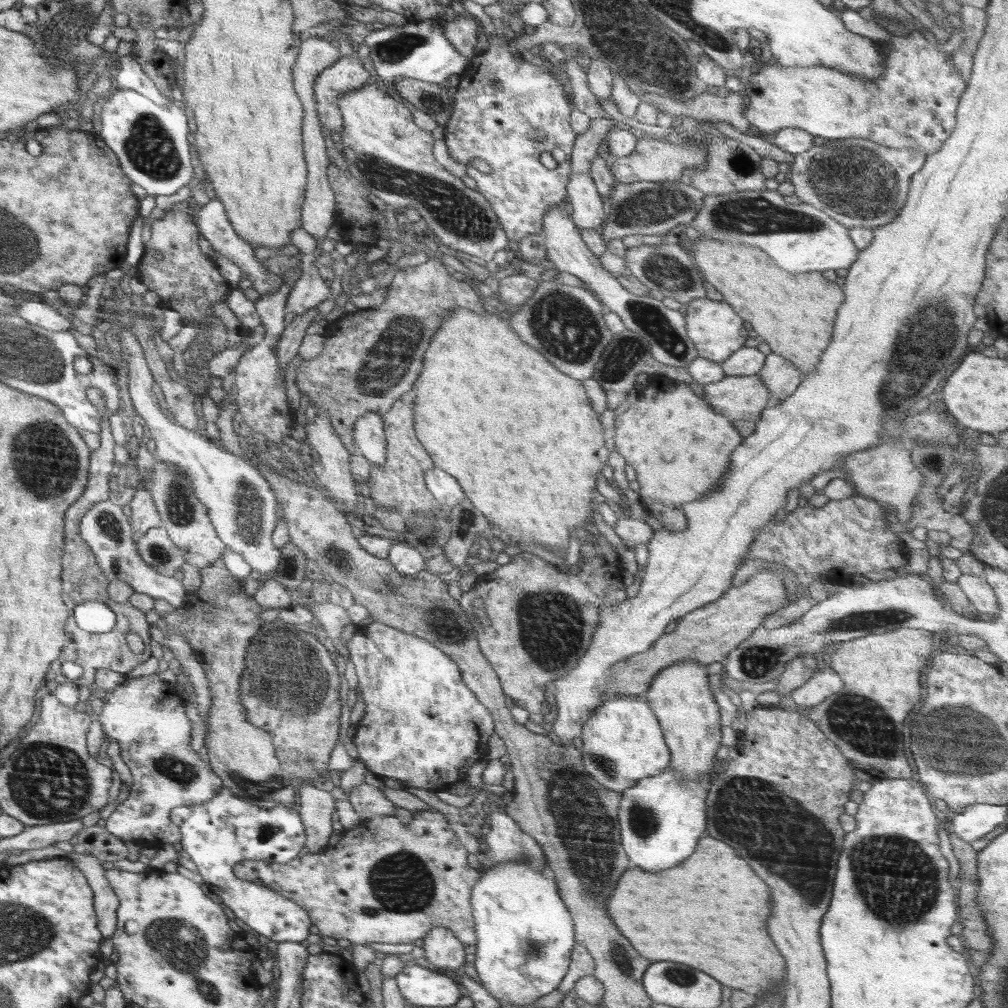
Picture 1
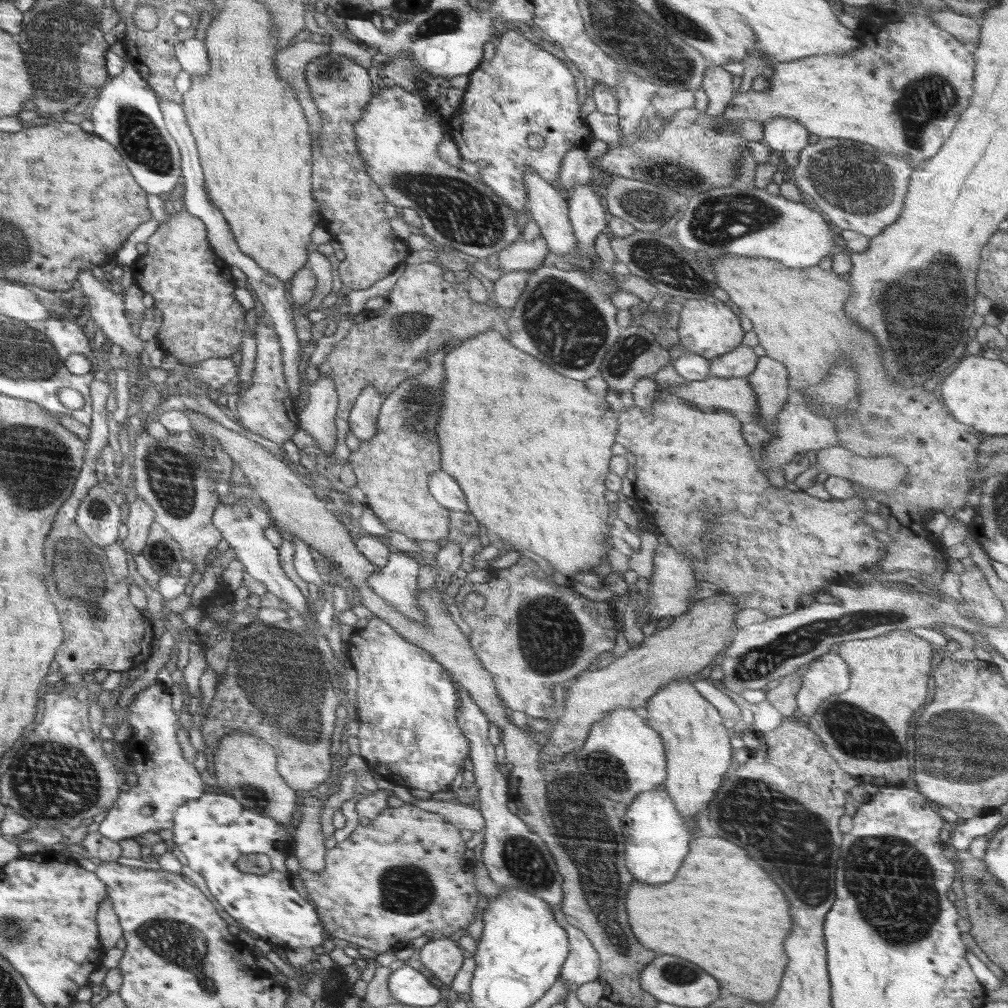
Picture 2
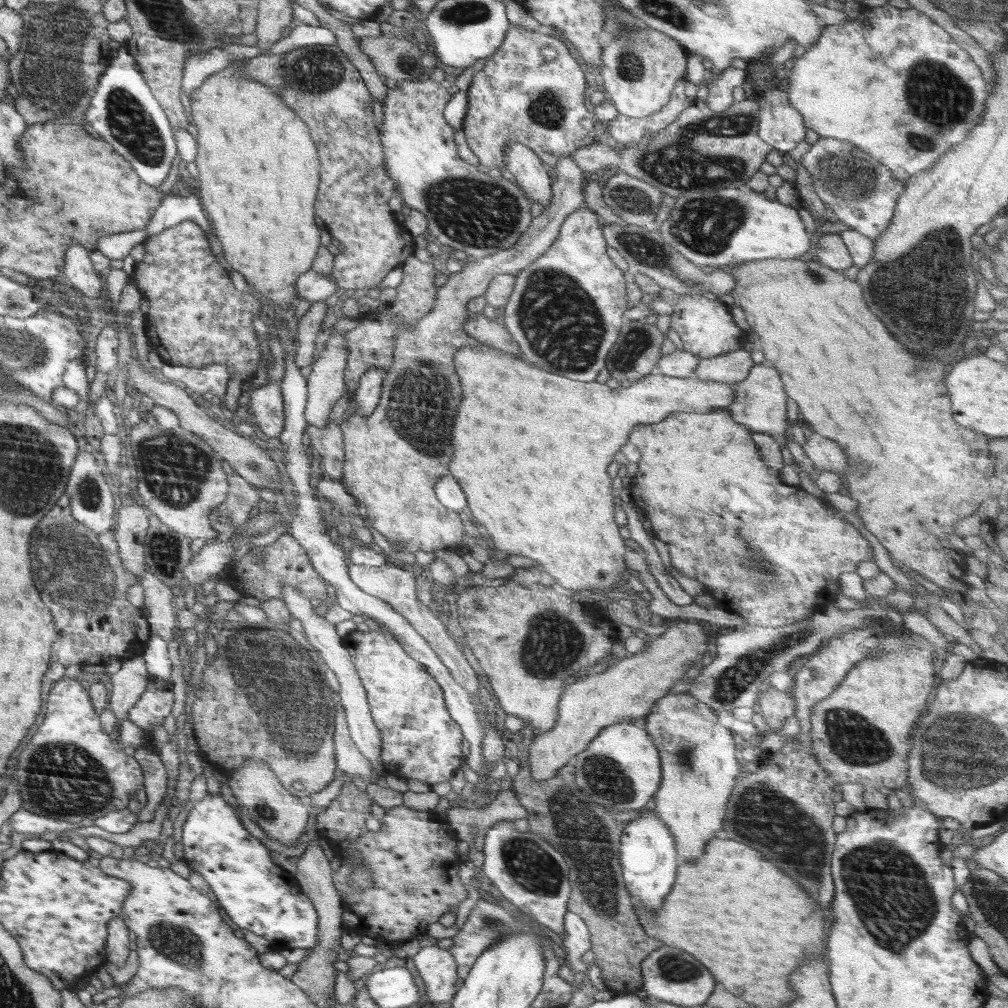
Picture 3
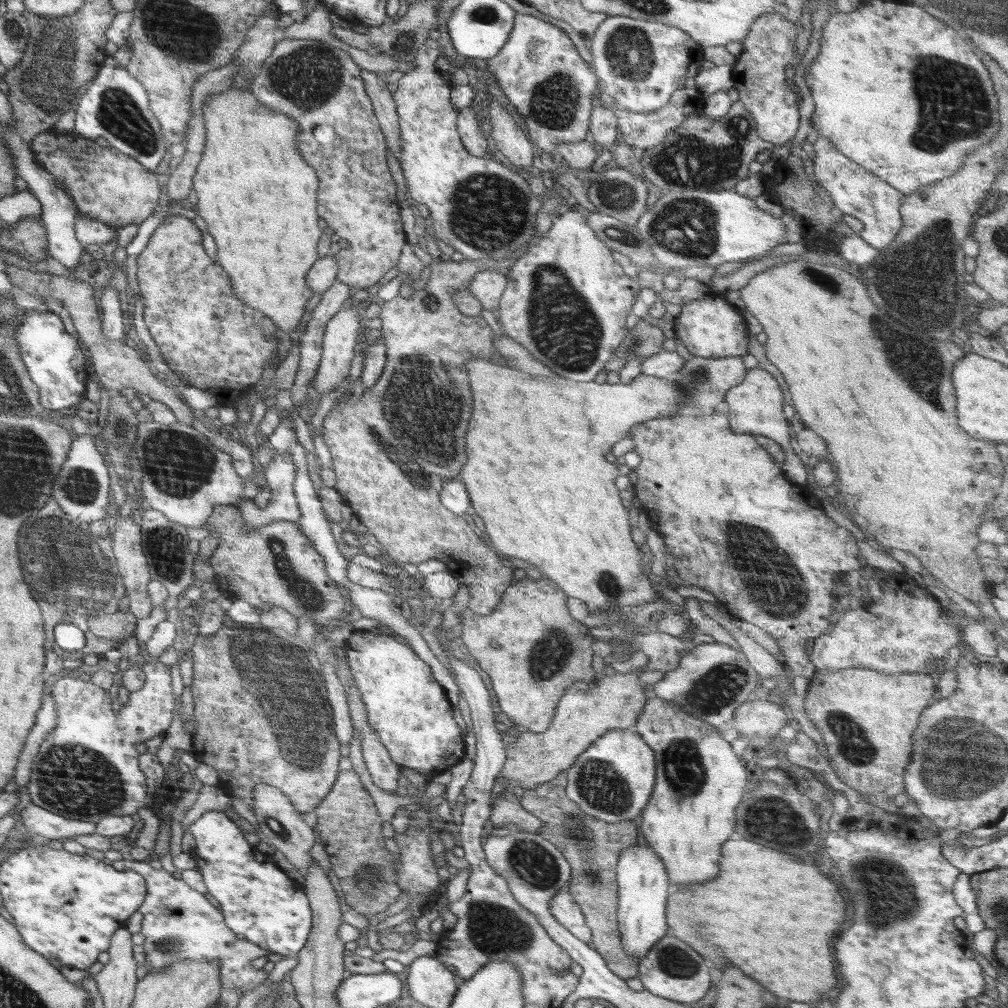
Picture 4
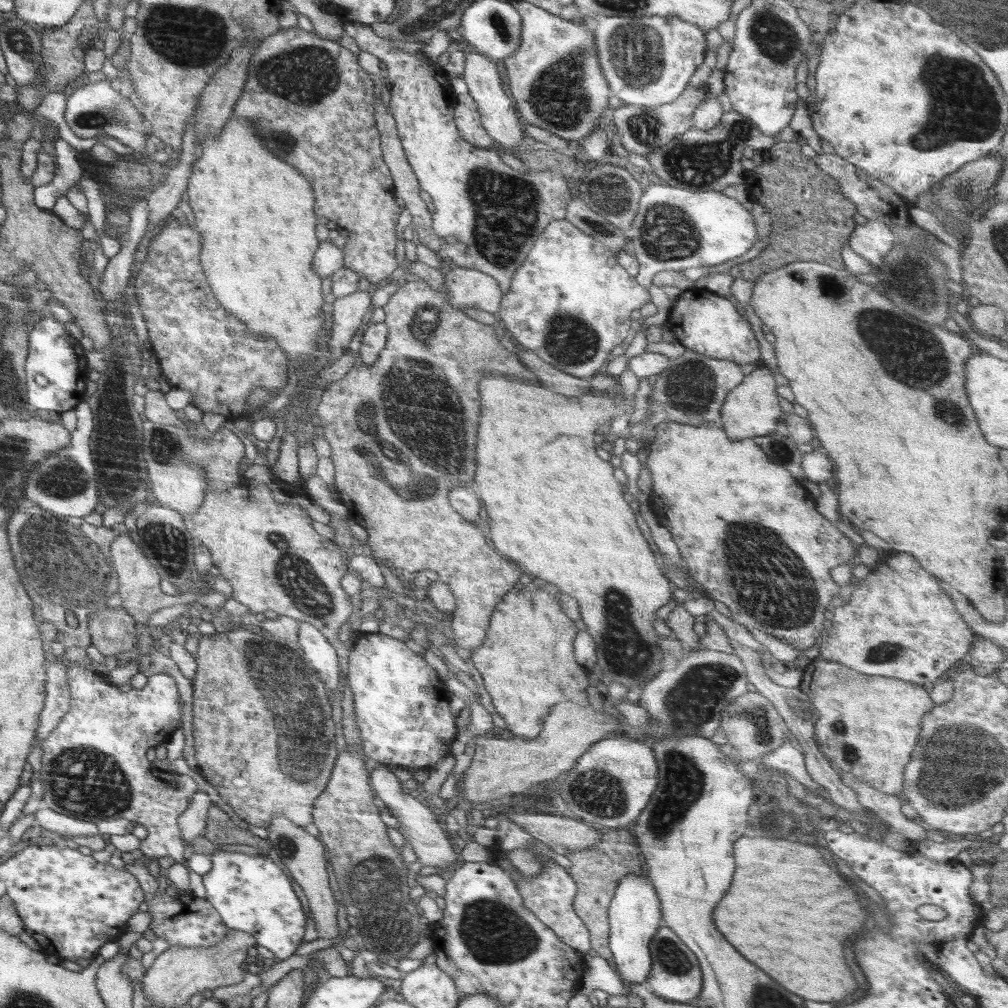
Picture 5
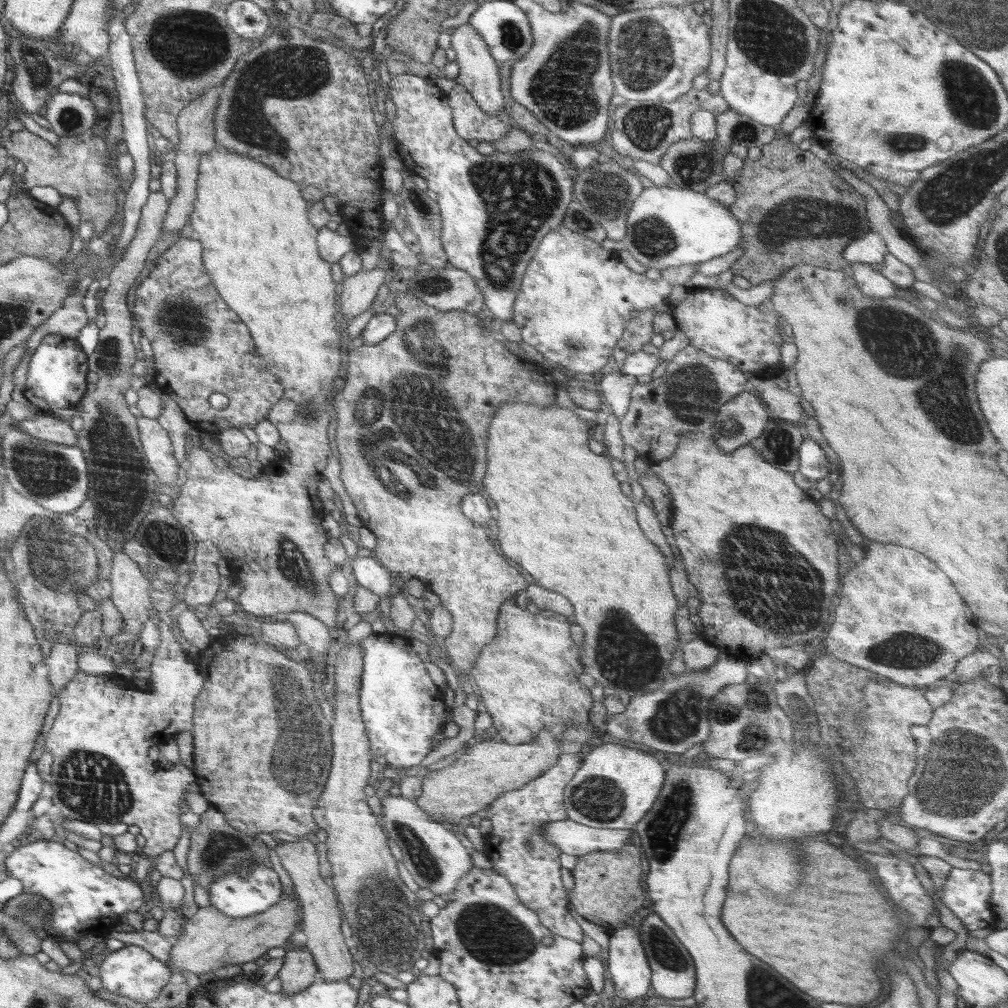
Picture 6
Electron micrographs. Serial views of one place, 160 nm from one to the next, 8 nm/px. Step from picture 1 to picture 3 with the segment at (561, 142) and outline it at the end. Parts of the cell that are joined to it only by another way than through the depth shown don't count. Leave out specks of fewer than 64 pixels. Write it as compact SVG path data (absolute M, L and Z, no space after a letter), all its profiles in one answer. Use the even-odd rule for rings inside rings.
M510 26L506 31L502 45L487 58L484 68L474 72L472 83L467 90L468 111L463 123L463 133L466 142L478 157L481 169L498 168L506 171L505 152L515 142L531 148L536 156L550 170L558 159L570 156L579 148L584 148L596 140L594 131L594 116L584 105L584 90L587 81L584 69L560 38L550 36L544 29L528 31L523 27ZM543 48L556 51L556 58L546 60L542 55Z

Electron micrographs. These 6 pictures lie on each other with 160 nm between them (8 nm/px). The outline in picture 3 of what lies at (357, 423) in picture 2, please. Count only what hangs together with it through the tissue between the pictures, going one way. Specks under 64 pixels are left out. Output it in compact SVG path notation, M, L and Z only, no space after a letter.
M372 368L367 370L360 379L358 388L353 393L356 410L362 416L370 416L379 403L381 386L387 375L386 370Z

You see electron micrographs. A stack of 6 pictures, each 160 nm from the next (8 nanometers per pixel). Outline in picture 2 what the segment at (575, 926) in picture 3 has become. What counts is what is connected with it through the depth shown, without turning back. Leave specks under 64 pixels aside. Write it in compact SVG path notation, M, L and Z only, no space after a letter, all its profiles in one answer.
M563 922L568 942L570 942L570 953L566 963L562 965L560 975L568 990L572 986L580 986L585 982L598 979L600 962L598 954L586 935L568 922Z

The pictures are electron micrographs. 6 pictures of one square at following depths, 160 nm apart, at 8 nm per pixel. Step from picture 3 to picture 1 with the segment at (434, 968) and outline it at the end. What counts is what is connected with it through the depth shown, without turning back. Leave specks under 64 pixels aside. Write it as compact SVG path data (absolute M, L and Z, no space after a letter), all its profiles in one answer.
M435 926L424 936L426 960L444 972L456 971L464 965L469 951L458 938L443 926Z

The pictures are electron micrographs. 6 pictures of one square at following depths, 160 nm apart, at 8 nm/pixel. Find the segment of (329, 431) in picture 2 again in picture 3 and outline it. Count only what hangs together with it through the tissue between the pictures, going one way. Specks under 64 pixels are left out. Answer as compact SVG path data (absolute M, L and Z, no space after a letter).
M333 331L326 342L326 347L317 362L312 366L311 374L307 377L307 403L305 406L305 419L308 424L324 428L328 423L328 414L332 412L334 404L342 398L346 392L344 371L347 363L347 344L345 334Z

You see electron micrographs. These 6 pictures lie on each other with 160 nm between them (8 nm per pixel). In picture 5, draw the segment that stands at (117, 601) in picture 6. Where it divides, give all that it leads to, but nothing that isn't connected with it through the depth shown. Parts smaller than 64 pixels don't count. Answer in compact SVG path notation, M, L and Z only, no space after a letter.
M124 530L121 531L118 538L112 542L110 551L113 554L114 568L117 572L117 580L119 583L118 594L122 598L122 608L128 612L129 616L135 619L138 624L148 623L152 614L178 605L178 597L162 593L160 588L161 578L155 571L153 566L148 562L144 553L134 543L130 535Z

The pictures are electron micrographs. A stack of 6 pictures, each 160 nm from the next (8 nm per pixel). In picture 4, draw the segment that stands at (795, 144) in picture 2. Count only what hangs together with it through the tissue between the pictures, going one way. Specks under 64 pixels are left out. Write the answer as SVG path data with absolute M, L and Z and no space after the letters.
M772 11L754 21L749 34L744 37L744 48L733 66L732 82L740 101L757 126L758 136L774 145L784 145L794 138L799 126L797 97L786 83L786 66L795 59L795 48L803 36L794 24L779 12Z

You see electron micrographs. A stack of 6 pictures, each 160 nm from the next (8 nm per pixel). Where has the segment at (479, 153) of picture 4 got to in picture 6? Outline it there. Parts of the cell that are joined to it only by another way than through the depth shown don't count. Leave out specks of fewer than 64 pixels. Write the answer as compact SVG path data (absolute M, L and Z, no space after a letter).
M456 85L446 94L446 101L453 114L453 126L458 136L468 142L492 142L508 134L513 127L508 108L490 117L480 109L472 95L462 86Z

